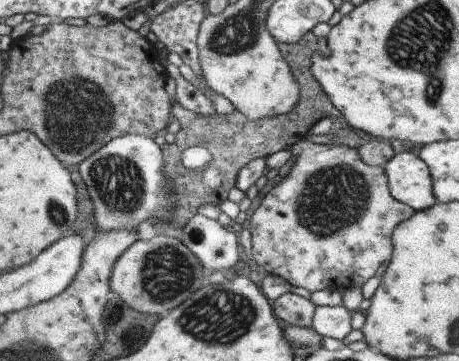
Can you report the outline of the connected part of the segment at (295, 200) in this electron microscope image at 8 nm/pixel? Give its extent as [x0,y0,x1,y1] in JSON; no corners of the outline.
[249,140,417,293]

